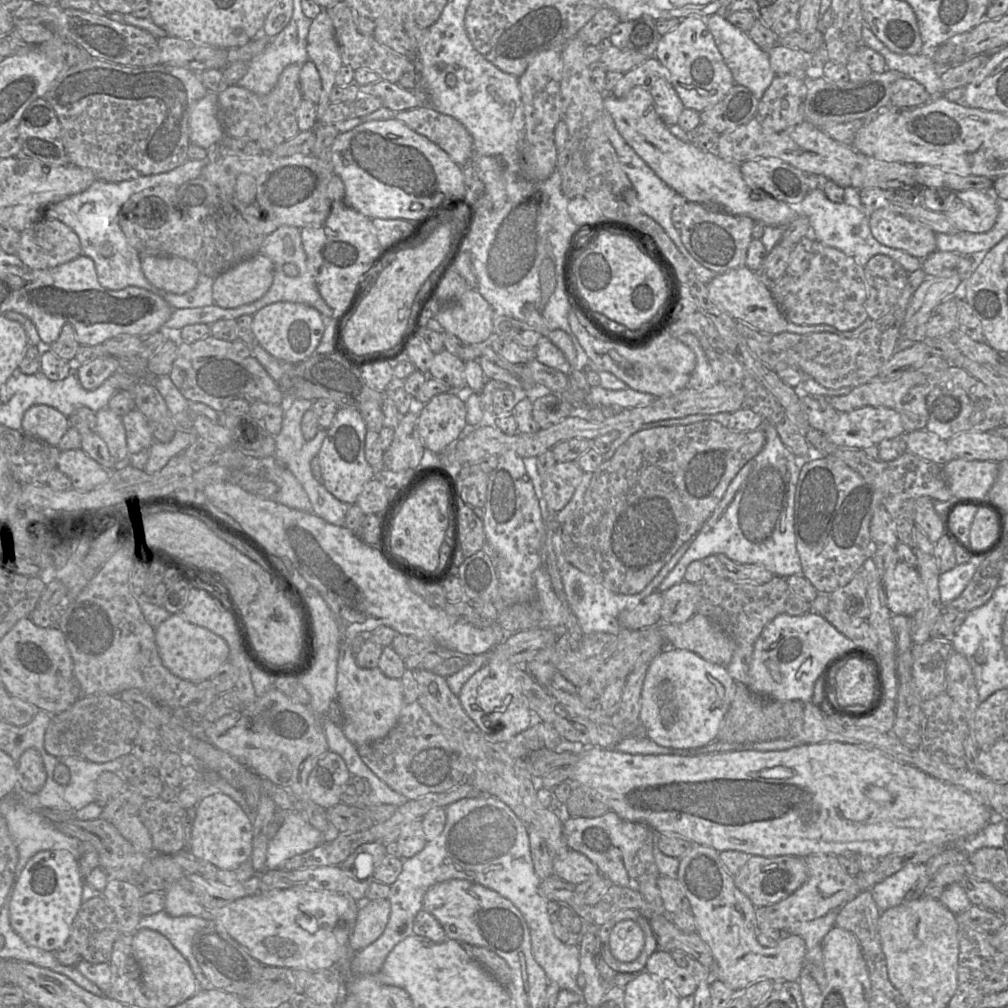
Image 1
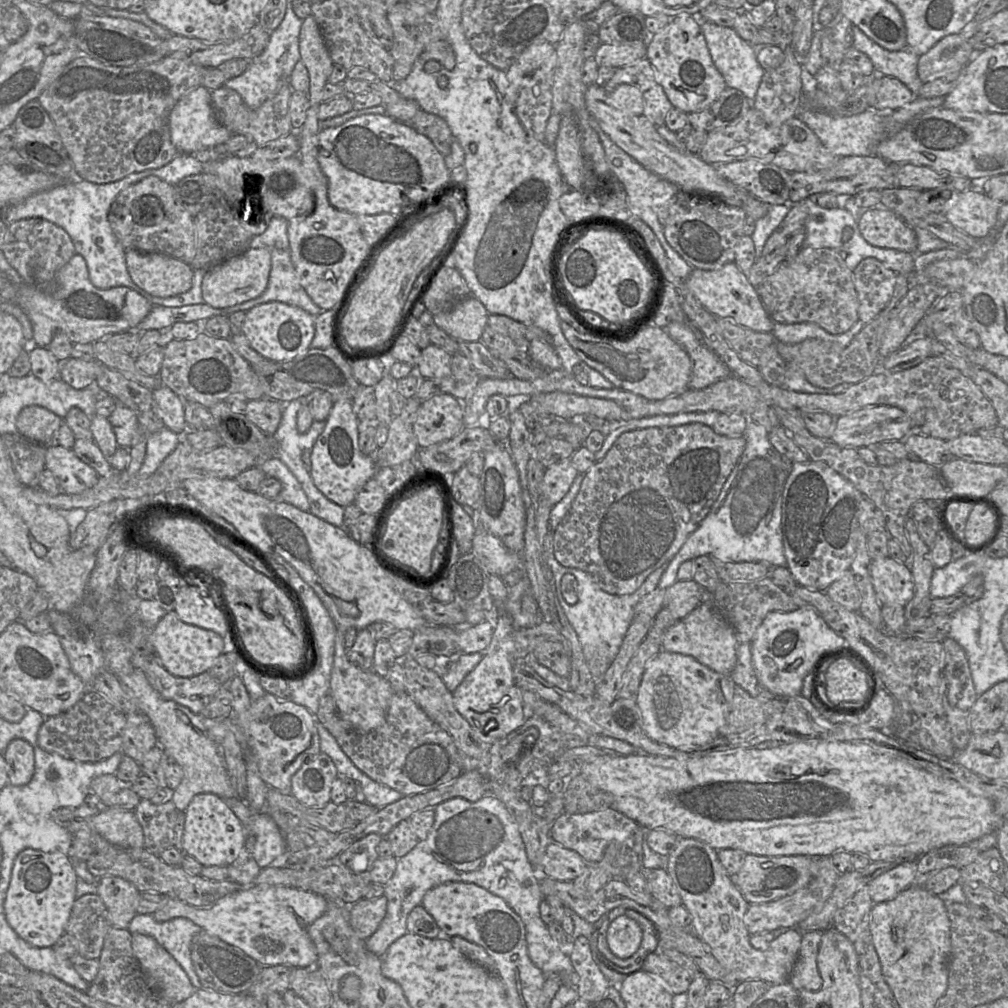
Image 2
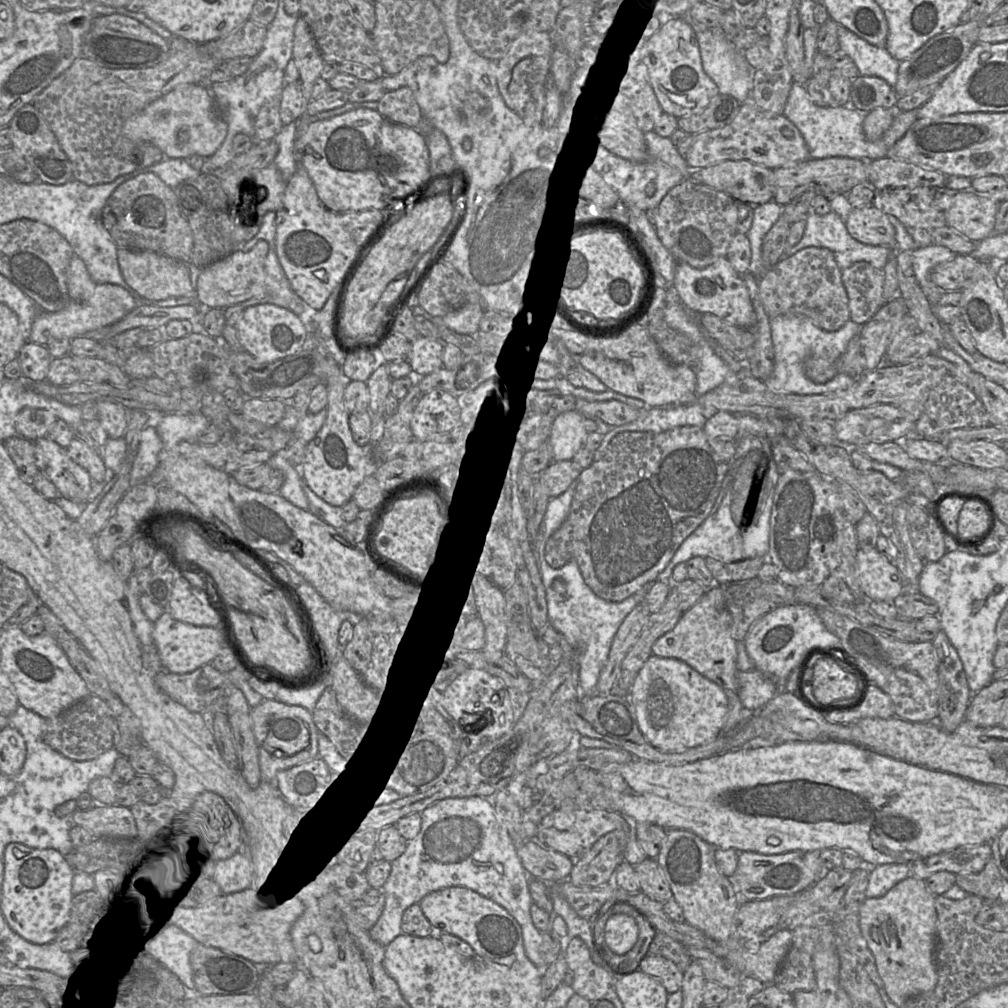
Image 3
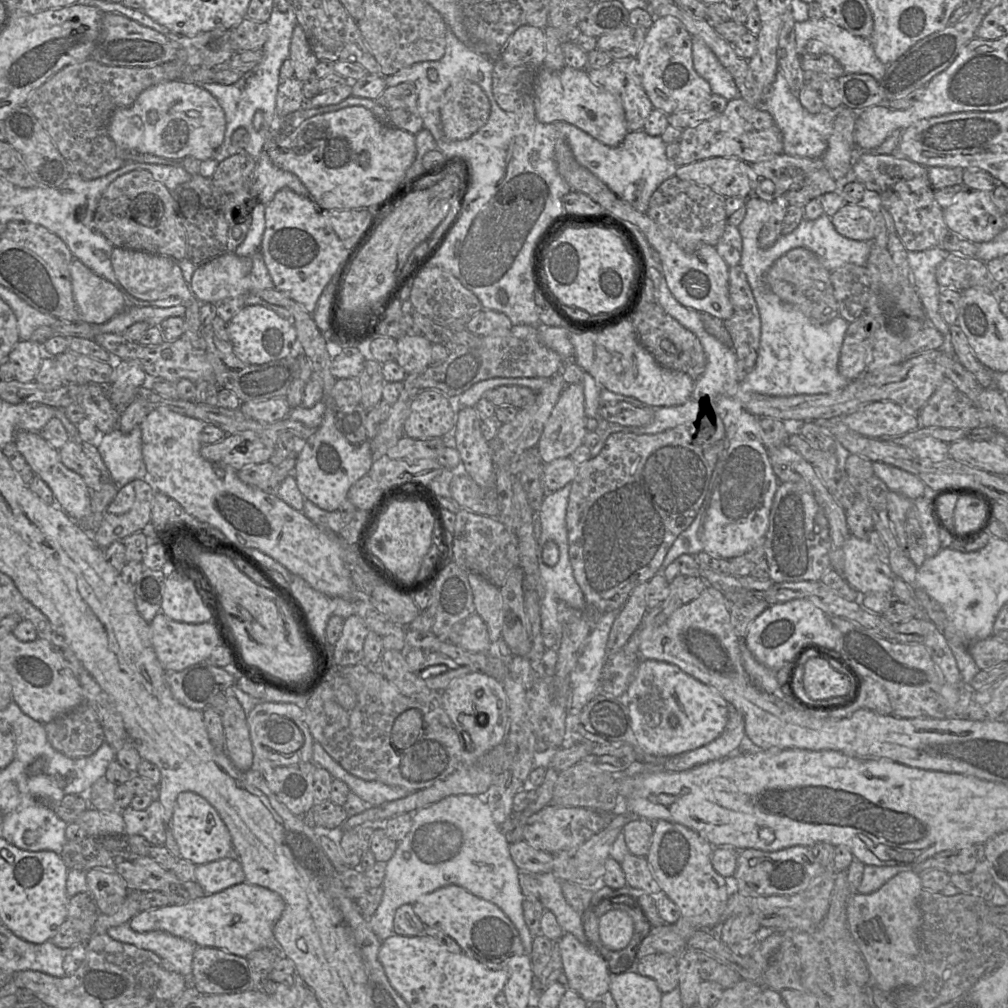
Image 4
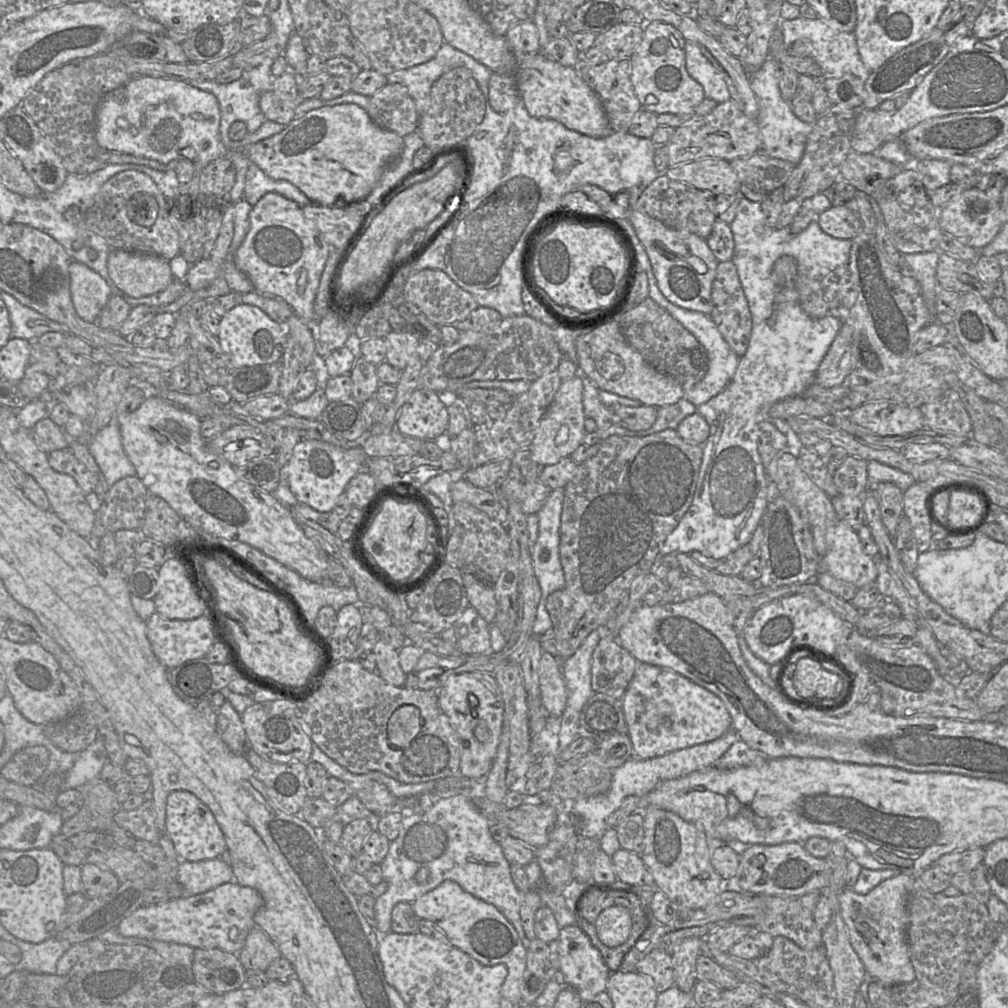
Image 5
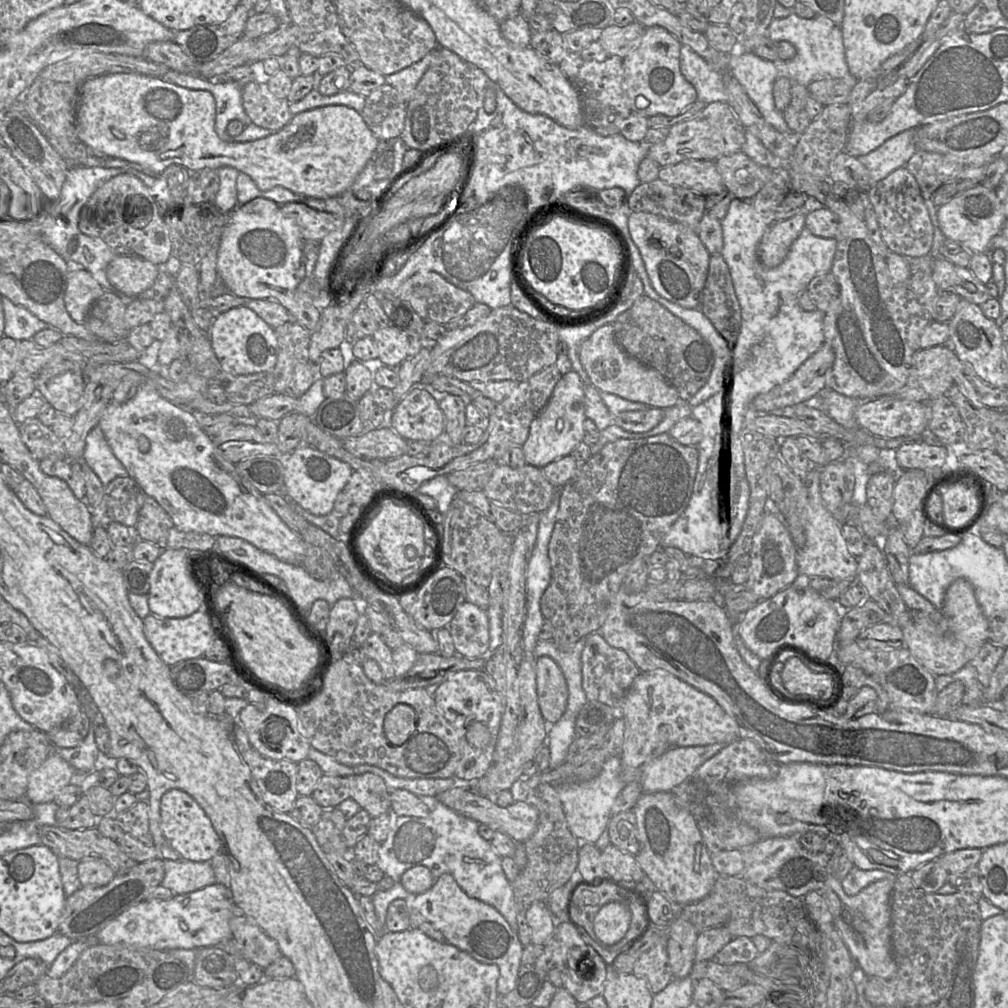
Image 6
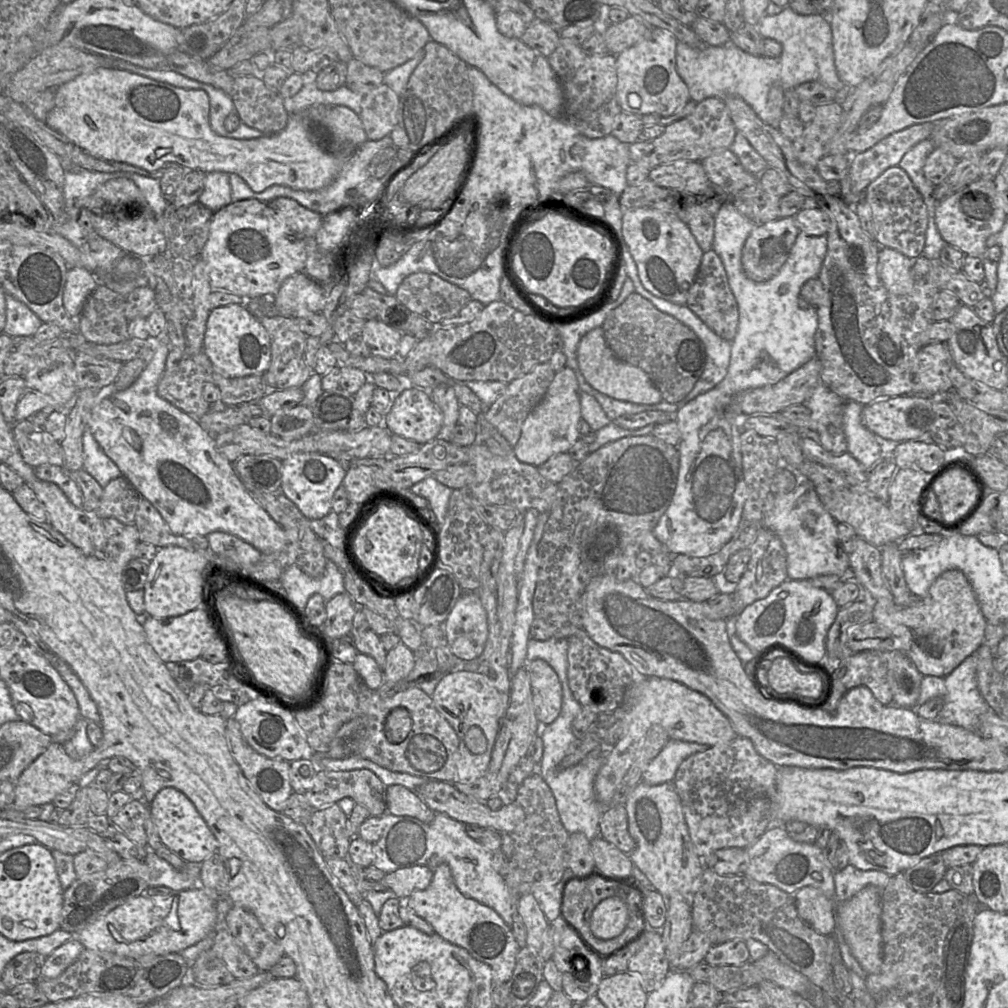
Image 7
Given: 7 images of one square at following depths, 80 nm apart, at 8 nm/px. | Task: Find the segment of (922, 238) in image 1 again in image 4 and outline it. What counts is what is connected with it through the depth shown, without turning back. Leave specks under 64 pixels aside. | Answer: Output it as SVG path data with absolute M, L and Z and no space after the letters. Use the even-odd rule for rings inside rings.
M845 204L831 221L839 234L852 240L872 242L876 234L874 210L868 205Z

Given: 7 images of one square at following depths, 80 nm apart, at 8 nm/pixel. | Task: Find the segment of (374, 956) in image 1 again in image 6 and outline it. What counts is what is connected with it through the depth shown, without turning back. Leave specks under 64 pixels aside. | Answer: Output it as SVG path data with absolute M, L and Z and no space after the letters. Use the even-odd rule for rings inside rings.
M439 801L427 817L398 816L395 819L393 829L380 845L376 863L395 883L387 891L378 891L372 896L376 915L383 929L390 903L396 899L415 896L401 885L403 873L414 866L426 866L431 871L434 882L444 873L452 875L467 896L494 907L507 921L513 933L518 934L516 904L511 883L502 869L502 857L479 834L479 825L475 820L457 813Z

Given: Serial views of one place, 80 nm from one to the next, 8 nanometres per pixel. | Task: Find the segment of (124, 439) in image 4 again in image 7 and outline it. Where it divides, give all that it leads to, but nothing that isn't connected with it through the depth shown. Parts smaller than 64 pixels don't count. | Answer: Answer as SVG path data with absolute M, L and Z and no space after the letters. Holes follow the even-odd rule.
M89 429L83 433L83 469L104 488L111 480L120 477L121 471L109 458Z

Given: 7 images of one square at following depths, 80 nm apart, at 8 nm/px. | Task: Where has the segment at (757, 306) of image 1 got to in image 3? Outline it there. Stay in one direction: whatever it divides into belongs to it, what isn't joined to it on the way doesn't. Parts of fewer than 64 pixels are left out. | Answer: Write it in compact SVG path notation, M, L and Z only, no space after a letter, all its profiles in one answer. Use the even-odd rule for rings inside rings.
M724 256L705 268L695 268L677 261L672 285L677 290L681 303L690 312L712 313L723 321L750 329L756 322L756 314L745 280Z

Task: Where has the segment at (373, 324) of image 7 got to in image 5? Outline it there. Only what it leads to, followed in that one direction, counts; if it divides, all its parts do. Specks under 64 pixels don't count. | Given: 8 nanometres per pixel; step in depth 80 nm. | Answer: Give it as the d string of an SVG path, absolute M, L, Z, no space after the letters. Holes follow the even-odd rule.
M392 331L385 338L385 361L396 369L402 371L408 365L410 359L420 359L417 356L417 347L420 340L407 332Z

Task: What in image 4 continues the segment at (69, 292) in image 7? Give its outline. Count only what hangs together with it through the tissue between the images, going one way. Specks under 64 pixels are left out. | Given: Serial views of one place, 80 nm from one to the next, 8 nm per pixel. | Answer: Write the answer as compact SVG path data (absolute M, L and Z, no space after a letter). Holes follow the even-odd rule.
M80 260L70 263L72 292L80 319L104 324L128 307L124 294L111 282L97 275Z

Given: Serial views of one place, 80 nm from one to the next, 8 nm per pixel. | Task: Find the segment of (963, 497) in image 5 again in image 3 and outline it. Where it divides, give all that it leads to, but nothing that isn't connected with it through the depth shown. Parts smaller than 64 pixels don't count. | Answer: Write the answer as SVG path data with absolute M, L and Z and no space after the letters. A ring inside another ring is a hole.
M969 501L964 503L958 518L958 532L967 541L975 541L984 537L992 525L991 513L980 503Z

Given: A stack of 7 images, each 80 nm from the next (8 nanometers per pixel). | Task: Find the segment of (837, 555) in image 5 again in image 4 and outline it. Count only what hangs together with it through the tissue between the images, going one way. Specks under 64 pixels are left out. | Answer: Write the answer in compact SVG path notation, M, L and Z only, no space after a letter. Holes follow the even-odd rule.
M850 535L843 545L844 568L842 576L851 587L862 594L890 593L896 577L887 561L879 558L875 547L868 541Z

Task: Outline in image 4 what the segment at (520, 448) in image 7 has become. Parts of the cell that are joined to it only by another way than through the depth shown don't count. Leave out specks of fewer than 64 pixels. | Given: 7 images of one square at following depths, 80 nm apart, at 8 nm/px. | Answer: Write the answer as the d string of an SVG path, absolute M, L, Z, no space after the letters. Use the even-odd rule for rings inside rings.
M581 383L566 385L560 394L545 426L536 448L544 464L559 458L568 458L580 447L588 430L586 428L584 389Z

